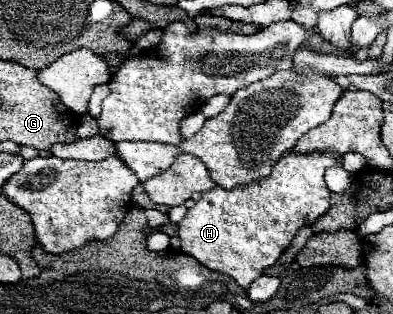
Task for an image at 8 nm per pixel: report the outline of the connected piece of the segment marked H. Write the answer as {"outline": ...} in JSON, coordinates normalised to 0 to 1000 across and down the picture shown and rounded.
{"outline":[[[728,487],[692,538],[692,551],[662,576],[636,589],[611,589],[595,602],[545,596],[509,621],[499,653],[478,666],[473,691],[453,710],[453,755],[463,768],[458,793],[489,812],[519,850],[585,876],[611,914],[631,920],[646,889],[656,889],[672,857],[692,850],[702,825],[733,793],[758,729],[794,717],[819,678],[830,678],[840,653],[840,608],[824,583],[824,545],[855,519],[870,519],[870,500],[824,494],[824,487],[784,487],[784,494],[748,494]]]}

